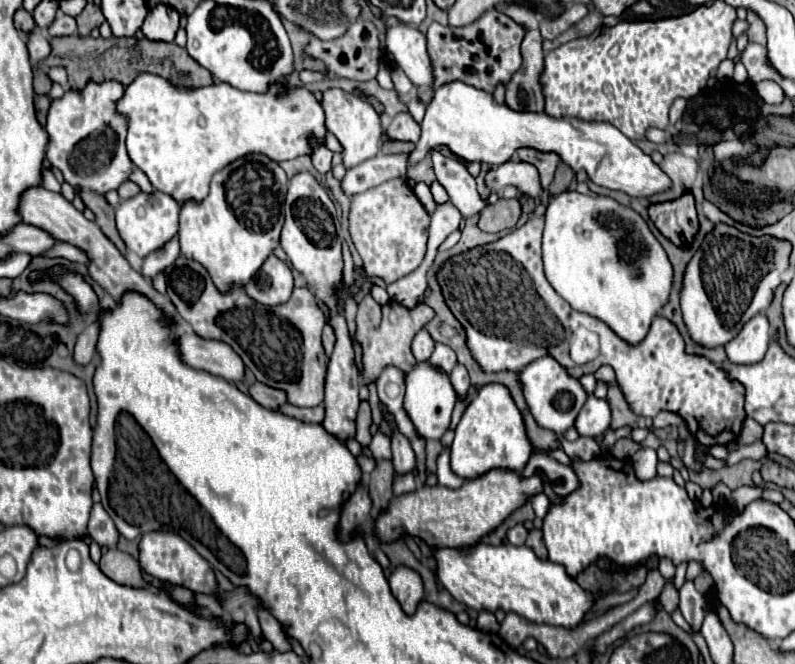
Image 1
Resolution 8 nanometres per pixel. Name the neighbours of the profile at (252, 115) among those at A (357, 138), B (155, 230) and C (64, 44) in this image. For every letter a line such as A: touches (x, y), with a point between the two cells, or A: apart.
A: touches (324, 116)
B: touches (169, 195)
C: touches (169, 80)

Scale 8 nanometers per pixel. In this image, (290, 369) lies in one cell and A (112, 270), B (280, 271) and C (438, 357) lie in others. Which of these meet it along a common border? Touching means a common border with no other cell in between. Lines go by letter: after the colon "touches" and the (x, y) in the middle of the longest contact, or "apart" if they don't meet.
A: touches (171, 304)
B: touches (263, 303)
C: apart

